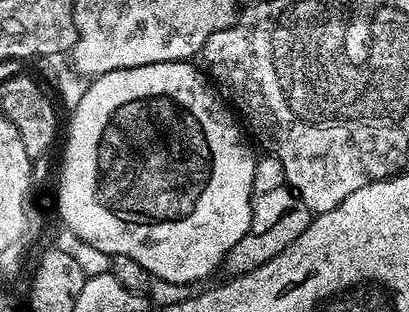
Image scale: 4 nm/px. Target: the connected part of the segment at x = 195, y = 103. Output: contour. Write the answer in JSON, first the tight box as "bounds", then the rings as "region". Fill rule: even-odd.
{"bounds":[59,60,255,284],"region":[[[186,60],[153,62],[149,66],[133,66],[129,70],[113,70],[104,76],[94,77],[74,101],[75,113],[72,114],[71,125],[67,128],[63,169],[59,172],[59,216],[63,219],[64,226],[77,239],[84,240],[89,247],[96,248],[99,252],[108,252],[108,257],[124,256],[133,258],[133,262],[141,262],[141,266],[145,266],[145,270],[150,272],[156,281],[164,280],[167,284],[195,284],[198,280],[213,275],[215,271],[220,271],[233,246],[250,231],[255,152],[247,145],[248,137],[236,113],[228,107],[224,97],[208,83],[204,73],[199,73],[193,65],[194,63]]]}

